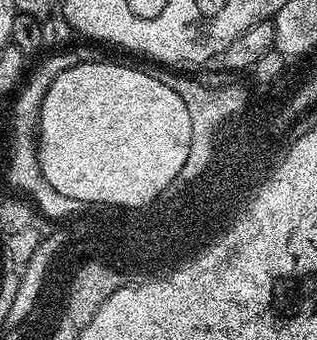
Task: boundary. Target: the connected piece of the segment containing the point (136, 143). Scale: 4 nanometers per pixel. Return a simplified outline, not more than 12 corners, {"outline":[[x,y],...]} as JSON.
{"outline":[[68,67],[40,109],[60,195],[154,197],[192,140],[145,68]]}

